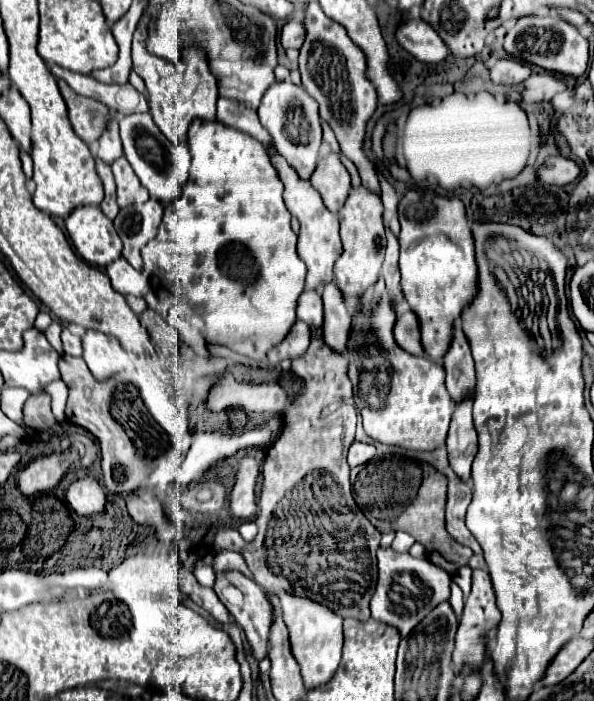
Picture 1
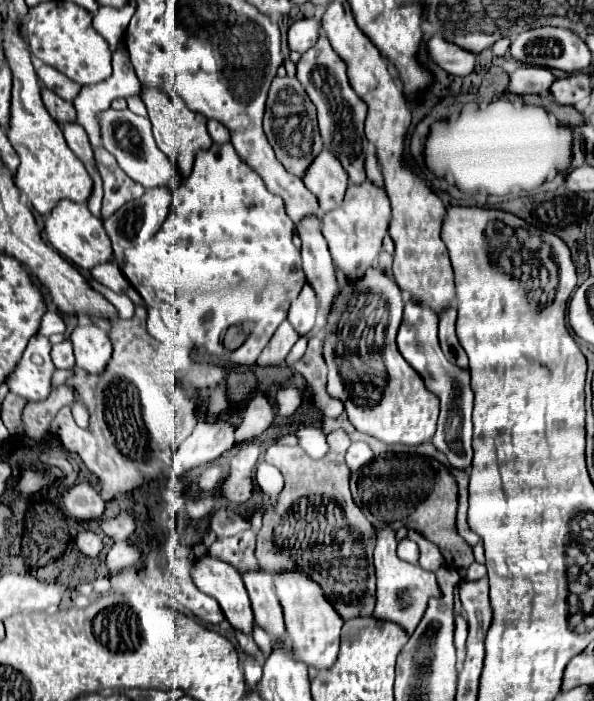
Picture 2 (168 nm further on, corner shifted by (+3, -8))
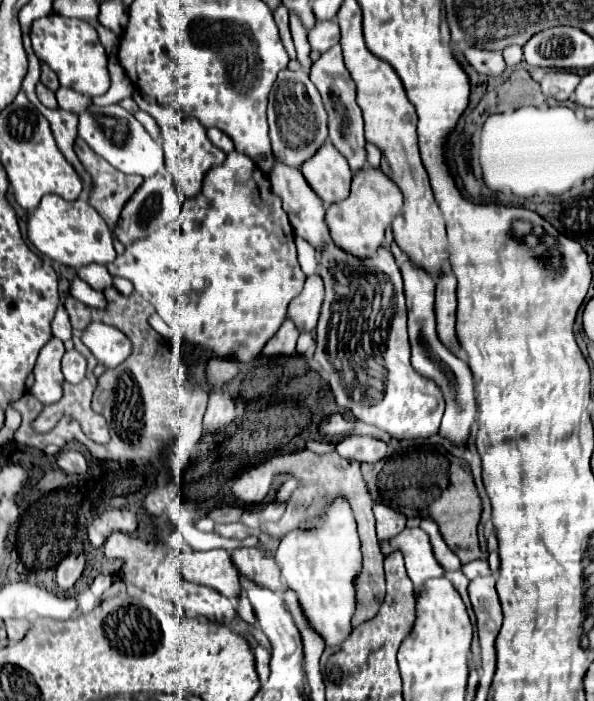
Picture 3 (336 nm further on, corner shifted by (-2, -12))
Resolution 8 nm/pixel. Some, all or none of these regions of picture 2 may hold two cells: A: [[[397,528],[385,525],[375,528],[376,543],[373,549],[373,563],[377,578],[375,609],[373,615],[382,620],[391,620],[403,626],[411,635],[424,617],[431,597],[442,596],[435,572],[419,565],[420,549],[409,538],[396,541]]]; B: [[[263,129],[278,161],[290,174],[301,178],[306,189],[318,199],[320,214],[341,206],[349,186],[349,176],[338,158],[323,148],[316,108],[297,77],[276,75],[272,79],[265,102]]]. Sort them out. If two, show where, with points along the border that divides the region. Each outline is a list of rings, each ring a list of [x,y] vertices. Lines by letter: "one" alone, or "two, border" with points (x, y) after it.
A: two, border (399, 542), (396, 554), (402, 560), (418, 565)
B: two, border (323, 148), (313, 158), (301, 178)

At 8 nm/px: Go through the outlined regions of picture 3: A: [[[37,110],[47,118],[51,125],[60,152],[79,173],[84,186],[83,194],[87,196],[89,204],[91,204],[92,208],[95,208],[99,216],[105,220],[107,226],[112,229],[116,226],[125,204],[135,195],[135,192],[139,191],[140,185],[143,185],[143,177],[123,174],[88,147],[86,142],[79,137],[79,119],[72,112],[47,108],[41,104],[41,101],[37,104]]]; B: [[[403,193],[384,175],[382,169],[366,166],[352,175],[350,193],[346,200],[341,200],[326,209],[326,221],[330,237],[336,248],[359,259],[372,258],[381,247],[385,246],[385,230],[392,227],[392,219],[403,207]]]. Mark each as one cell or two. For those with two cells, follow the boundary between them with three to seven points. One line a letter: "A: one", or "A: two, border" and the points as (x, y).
A: two, border (78, 136), (74, 141), (73, 149), (93, 182), (91, 189), (85, 194)
B: one

